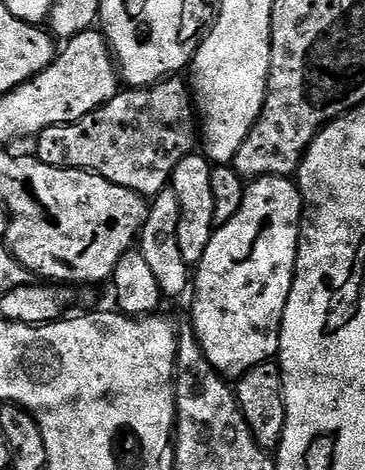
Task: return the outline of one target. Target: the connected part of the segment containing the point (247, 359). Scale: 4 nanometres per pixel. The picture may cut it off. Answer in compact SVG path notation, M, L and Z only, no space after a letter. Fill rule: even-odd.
M255 178L246 187L246 195L240 204L240 212L236 212L236 216L232 216L232 220L228 220L228 224L215 229L214 235L208 240L208 248L204 248L204 256L198 261L197 267L193 271L194 319L192 319L192 325L194 334L198 338L198 343L208 360L208 364L212 364L215 372L227 380L237 380L244 377L252 367L259 366L262 362L271 361L278 353L284 308L288 304L288 296L292 292L292 284L294 283L294 269L298 259L298 231L301 225L302 194L297 185L290 178Z

